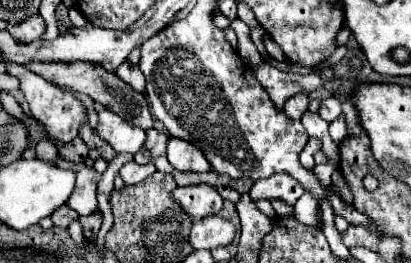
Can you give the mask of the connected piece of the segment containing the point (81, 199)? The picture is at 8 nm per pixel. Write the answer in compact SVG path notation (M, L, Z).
M57 159L57 165L61 165L63 169L71 169L77 175L75 181L75 189L67 201L67 205L71 209L75 209L79 215L91 215L97 209L97 183L101 179L99 173L95 173L95 169L89 169L85 163L69 163L63 159Z

